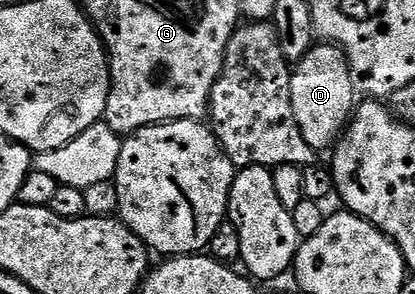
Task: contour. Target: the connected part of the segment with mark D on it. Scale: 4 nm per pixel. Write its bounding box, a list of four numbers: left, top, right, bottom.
[292,44,358,152]

